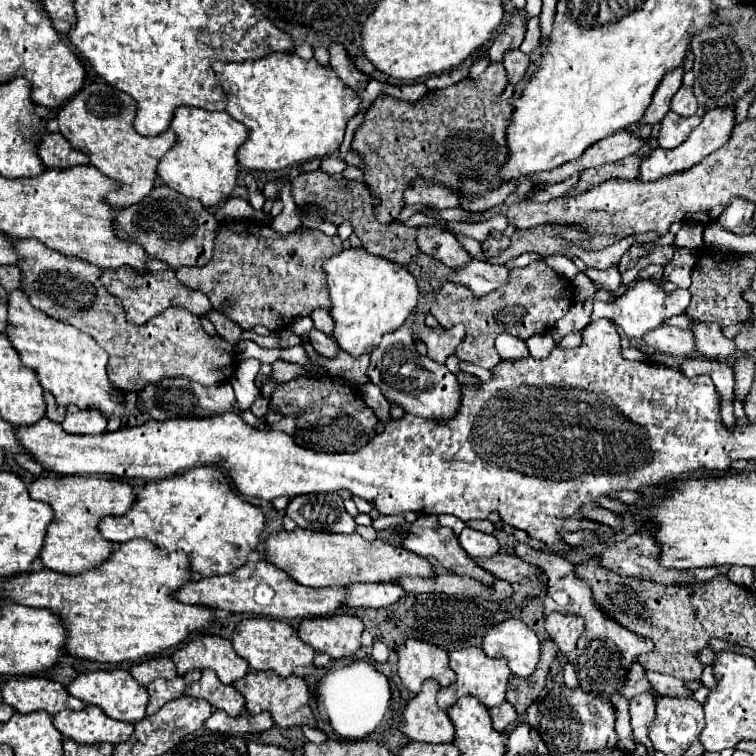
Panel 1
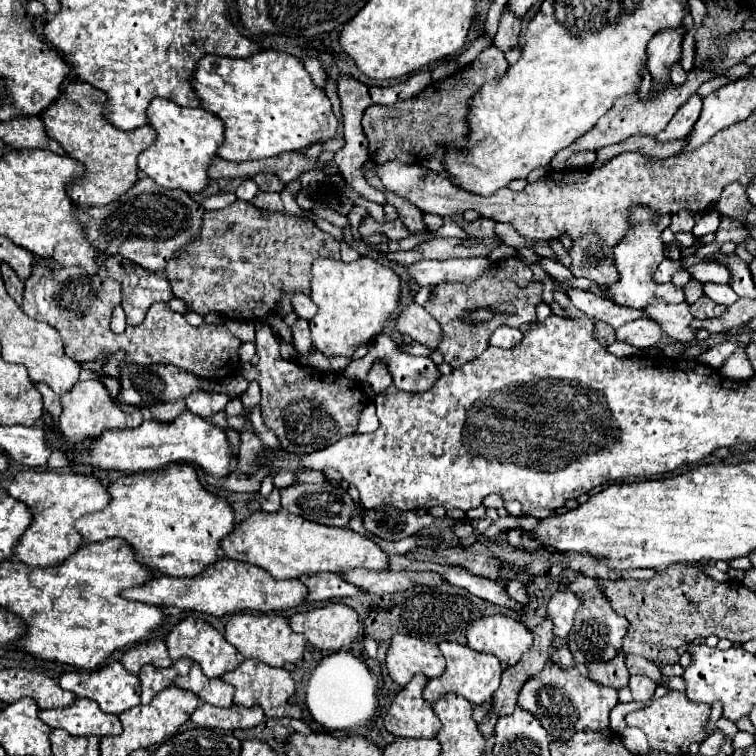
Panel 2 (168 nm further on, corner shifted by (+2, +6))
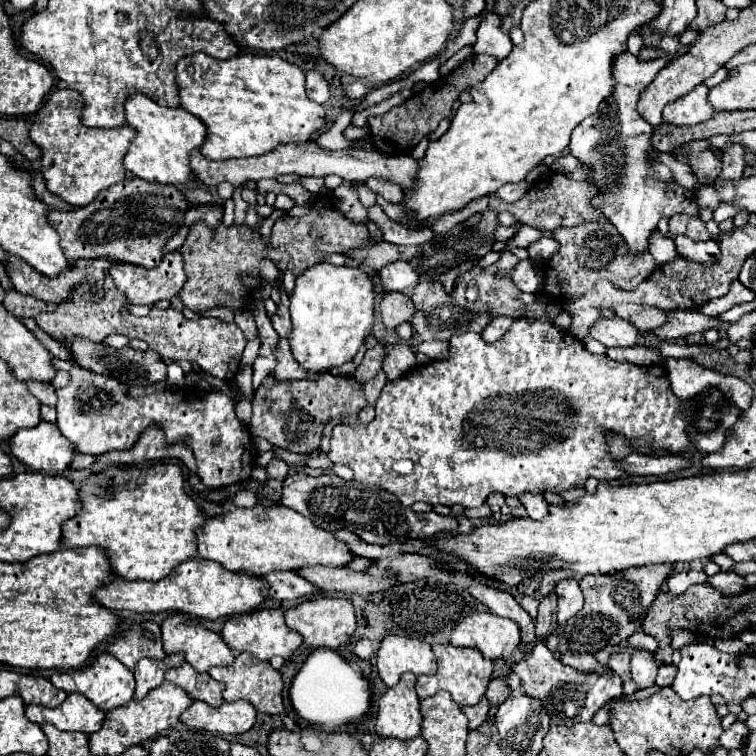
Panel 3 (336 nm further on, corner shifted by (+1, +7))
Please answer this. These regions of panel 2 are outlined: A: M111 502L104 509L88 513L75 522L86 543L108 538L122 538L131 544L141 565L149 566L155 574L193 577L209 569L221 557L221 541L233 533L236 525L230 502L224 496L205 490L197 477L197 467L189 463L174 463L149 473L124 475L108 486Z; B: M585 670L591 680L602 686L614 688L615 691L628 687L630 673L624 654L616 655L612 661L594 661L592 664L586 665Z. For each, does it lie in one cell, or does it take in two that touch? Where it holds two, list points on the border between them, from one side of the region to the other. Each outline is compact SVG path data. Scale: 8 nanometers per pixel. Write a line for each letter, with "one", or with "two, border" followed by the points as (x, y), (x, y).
A: one
B: one

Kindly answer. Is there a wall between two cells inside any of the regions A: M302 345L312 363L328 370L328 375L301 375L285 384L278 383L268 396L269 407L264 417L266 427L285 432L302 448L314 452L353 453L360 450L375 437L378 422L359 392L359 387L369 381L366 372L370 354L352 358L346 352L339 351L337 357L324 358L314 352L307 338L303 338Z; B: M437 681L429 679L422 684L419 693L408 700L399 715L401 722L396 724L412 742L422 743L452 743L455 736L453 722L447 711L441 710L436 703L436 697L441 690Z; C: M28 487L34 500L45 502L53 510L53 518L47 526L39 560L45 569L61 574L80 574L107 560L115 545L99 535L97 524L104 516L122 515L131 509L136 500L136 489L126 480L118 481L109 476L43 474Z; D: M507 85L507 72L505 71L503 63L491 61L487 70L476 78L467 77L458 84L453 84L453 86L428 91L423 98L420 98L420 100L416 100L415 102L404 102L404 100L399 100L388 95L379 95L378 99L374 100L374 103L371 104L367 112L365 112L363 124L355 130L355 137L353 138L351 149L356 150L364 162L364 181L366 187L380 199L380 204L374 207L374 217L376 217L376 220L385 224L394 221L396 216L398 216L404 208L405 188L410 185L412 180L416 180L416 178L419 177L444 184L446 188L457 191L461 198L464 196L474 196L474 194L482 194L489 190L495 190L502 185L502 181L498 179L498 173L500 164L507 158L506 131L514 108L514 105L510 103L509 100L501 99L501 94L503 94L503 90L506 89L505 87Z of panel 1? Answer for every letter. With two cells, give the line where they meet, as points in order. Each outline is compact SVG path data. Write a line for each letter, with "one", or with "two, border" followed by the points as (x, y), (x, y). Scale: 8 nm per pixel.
A: two, border (328, 375), (330, 374), (350, 382), (358, 388)
B: one
C: one
D: one

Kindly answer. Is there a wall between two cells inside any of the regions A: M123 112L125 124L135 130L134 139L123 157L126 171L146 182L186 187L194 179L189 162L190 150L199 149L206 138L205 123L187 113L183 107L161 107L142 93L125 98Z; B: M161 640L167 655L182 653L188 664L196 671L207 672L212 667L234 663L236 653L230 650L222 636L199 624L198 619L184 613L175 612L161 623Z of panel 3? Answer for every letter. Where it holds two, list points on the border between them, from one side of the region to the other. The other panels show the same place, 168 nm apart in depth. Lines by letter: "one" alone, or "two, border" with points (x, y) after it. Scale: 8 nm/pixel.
A: one
B: one

